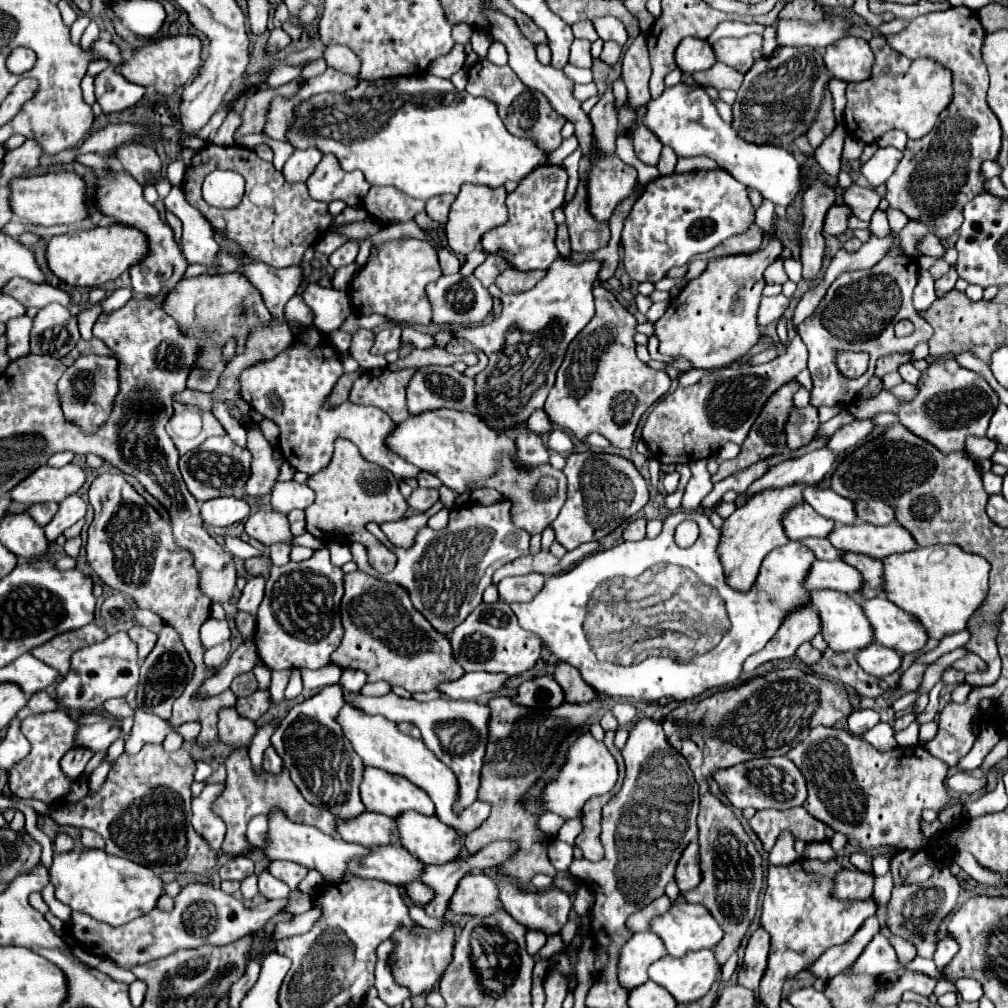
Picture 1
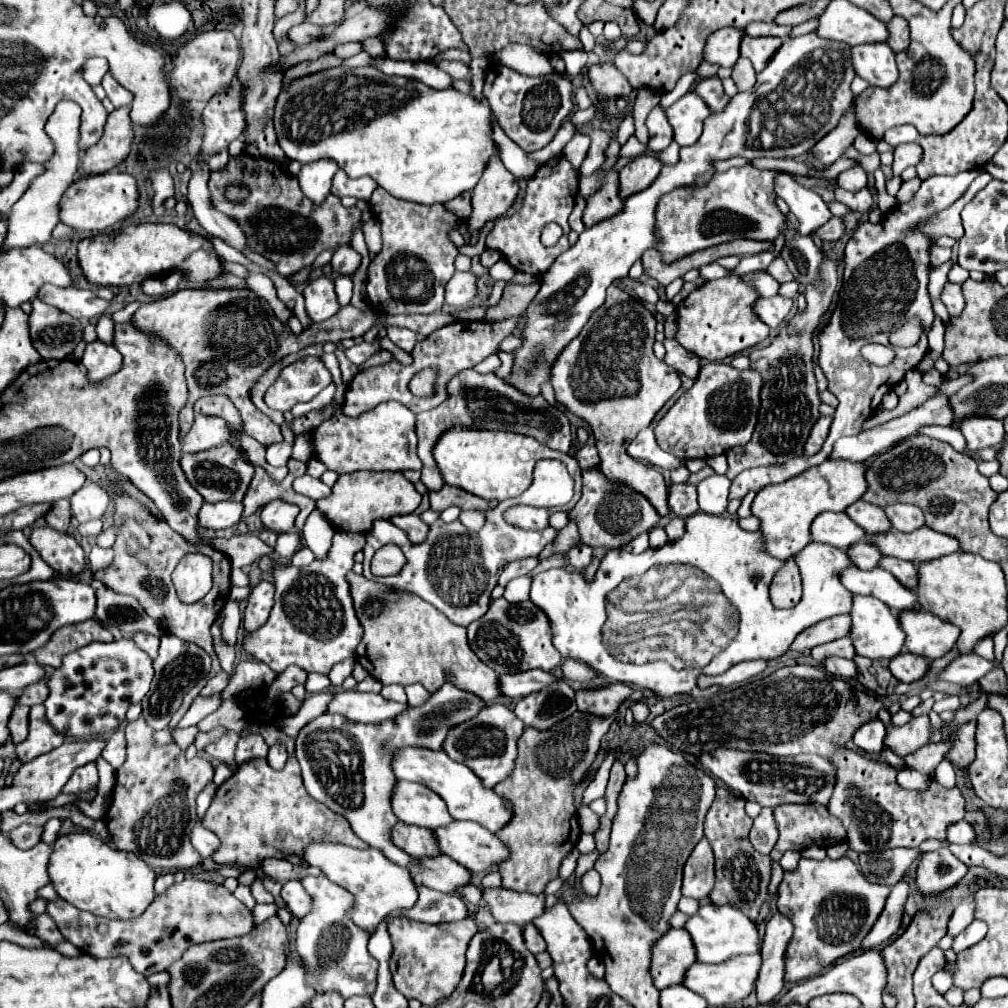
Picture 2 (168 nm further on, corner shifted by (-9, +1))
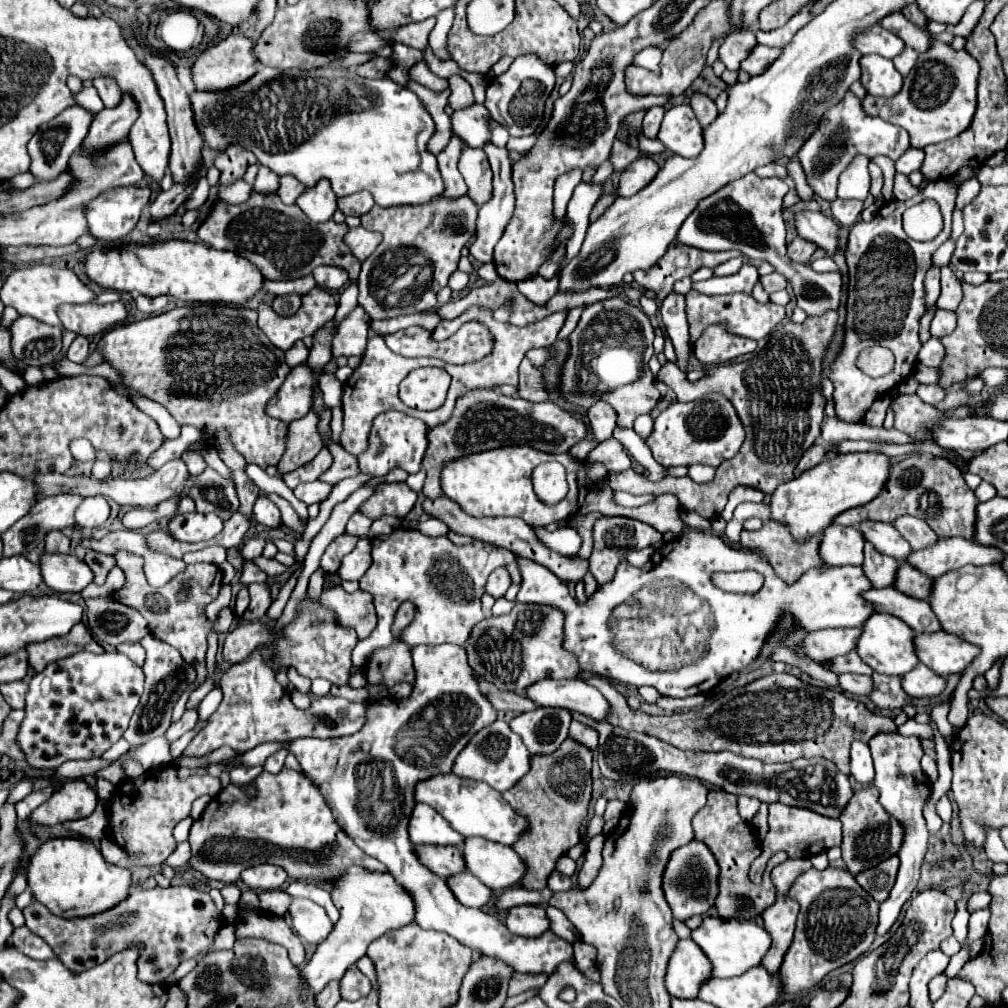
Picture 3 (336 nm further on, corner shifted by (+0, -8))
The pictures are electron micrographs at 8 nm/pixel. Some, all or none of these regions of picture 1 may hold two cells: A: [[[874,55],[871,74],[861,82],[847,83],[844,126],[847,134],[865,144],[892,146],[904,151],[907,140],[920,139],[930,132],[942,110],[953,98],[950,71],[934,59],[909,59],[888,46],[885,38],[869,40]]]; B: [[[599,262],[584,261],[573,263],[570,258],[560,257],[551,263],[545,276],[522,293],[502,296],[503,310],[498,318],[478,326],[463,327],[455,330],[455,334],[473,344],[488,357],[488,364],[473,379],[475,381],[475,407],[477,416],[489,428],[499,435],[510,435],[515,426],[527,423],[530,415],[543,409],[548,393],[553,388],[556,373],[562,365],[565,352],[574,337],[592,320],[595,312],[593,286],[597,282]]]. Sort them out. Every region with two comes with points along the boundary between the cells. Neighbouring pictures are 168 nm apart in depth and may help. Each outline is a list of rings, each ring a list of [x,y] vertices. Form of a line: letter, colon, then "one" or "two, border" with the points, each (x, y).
A: two, border (909, 139), (900, 129), (890, 129), (876, 141)
B: one

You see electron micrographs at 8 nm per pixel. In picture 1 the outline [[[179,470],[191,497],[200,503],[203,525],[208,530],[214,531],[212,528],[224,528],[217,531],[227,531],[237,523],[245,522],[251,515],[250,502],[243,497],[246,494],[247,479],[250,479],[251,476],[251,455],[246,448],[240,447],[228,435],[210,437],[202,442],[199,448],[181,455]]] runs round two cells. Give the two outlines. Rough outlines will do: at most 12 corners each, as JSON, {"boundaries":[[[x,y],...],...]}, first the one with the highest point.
{"boundaries":[[[228,435],[181,455],[179,470],[200,504],[241,498],[251,455]],[[220,496],[200,504],[203,525],[227,531],[251,515],[244,497]]]}

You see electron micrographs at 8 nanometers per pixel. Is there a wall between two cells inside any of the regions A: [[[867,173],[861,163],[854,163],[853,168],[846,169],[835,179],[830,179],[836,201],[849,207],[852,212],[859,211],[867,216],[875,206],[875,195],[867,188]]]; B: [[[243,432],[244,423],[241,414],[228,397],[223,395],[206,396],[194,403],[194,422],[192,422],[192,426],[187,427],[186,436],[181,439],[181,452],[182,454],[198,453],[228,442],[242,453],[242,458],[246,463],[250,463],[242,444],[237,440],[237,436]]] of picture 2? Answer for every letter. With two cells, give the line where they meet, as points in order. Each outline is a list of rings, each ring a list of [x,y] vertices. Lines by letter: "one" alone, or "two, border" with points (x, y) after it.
A: two, border (836, 178), (837, 182), (847, 190), (854, 191), (863, 187), (866, 188)
B: two, border (194, 414), (201, 413), (220, 416), (230, 431), (228, 441)

